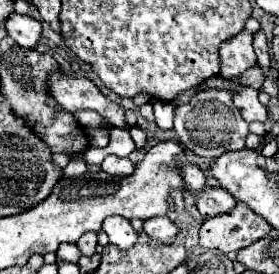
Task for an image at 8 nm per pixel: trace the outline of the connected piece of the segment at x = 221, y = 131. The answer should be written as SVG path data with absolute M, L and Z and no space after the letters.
M221 87L221 89L209 89L209 91L203 91L199 95L195 95L189 103L185 105L175 105L175 131L179 133L179 141L189 149L193 151L195 155L199 157L219 157L223 155L225 151L237 151L237 149L243 149L245 147L245 139L249 135L249 125L241 119L241 117L229 117L229 105L233 107L233 91L227 89L227 87Z

